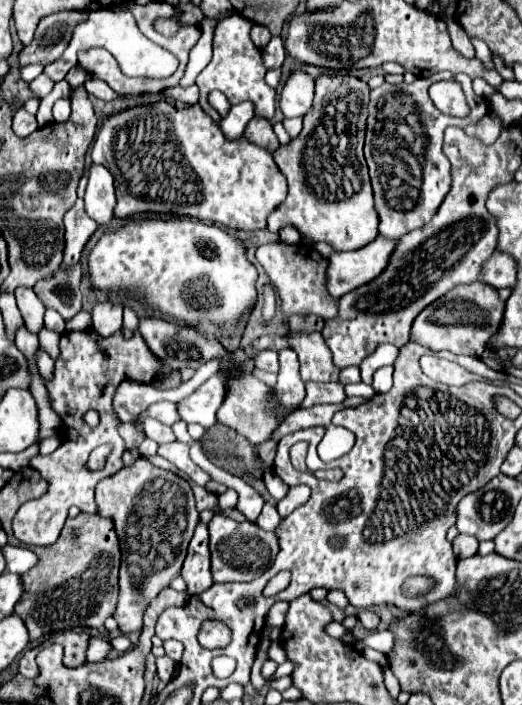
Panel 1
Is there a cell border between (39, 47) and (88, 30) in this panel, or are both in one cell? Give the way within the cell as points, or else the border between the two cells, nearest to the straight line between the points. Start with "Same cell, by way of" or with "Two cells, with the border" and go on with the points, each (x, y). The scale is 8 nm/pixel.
Two cells, with the border (44, 65), (52, 63), (54, 60), (60, 59), (60, 56), (63, 56), (76, 24), (87, 20), (89, 13)

